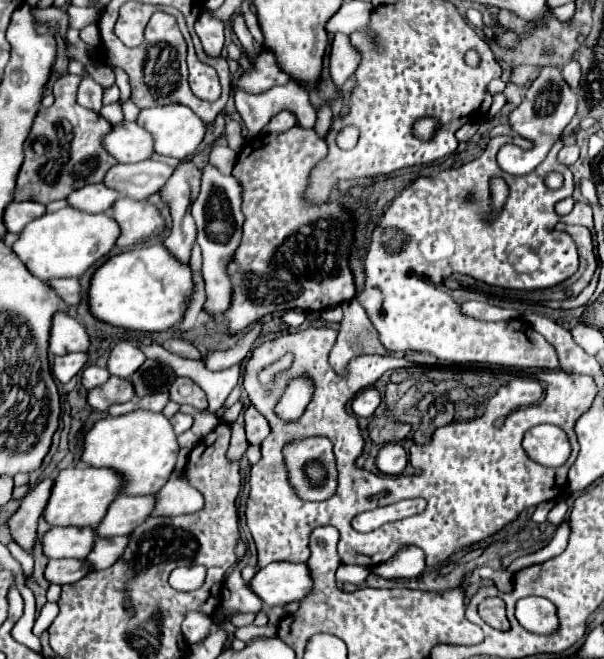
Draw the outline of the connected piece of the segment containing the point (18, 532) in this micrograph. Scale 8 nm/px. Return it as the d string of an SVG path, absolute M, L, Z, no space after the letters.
M56 472L46 476L32 492L28 492L26 498L22 500L18 512L10 518L12 536L24 550L32 550L32 546L36 542L36 524L48 504L50 488L54 486L54 476L56 476Z

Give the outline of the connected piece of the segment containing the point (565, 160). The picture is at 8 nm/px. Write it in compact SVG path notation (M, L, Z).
M572 144L572 146L564 146L564 148L560 150L558 160L560 160L562 164L570 166L570 164L574 164L574 162L578 160L578 156L580 156L580 148L578 148L576 144Z

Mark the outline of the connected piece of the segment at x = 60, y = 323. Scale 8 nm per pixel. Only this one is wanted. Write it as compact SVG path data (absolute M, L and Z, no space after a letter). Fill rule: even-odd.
M56 314L52 322L50 352L54 356L64 356L70 352L84 352L90 348L90 336L80 322L72 316Z

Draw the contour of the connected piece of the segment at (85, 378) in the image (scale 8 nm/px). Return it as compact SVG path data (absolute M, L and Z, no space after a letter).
M96 364L86 366L84 372L82 372L82 384L84 384L86 390L94 390L94 388L102 386L108 378L110 378L108 370L106 370L106 368L100 368L100 366L96 366Z

